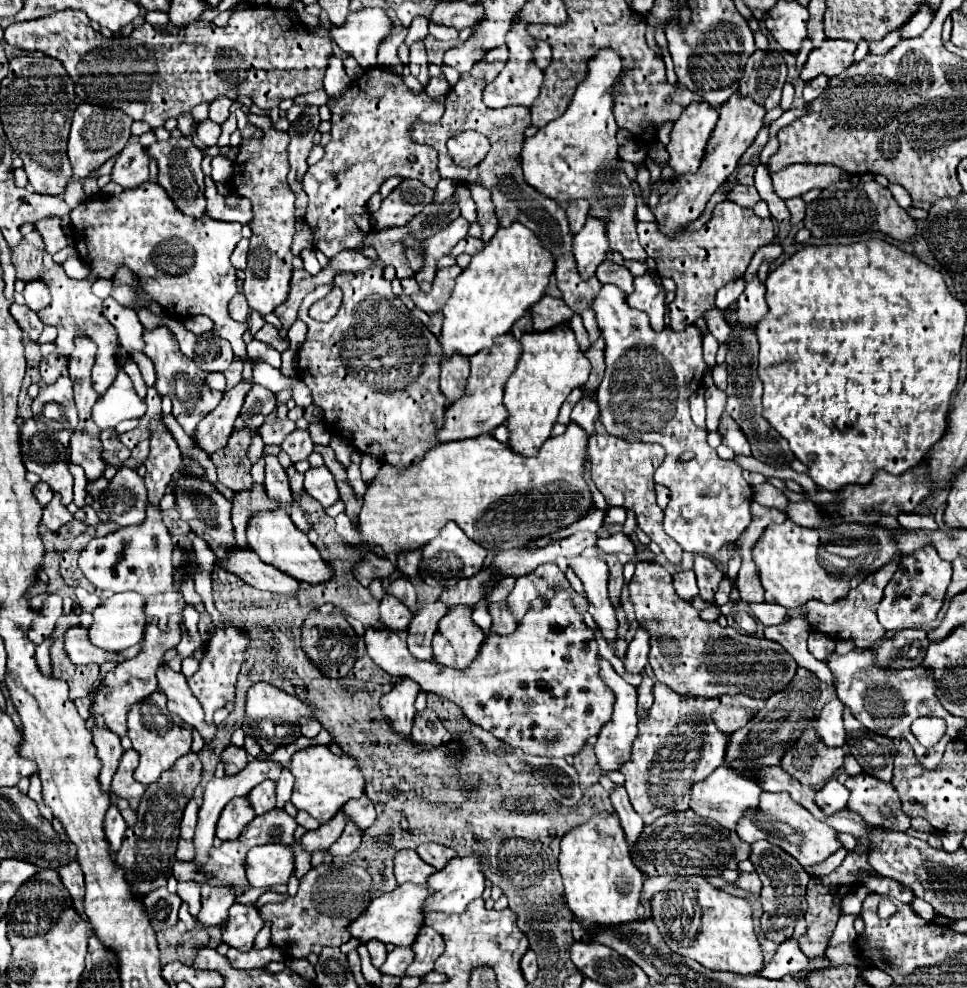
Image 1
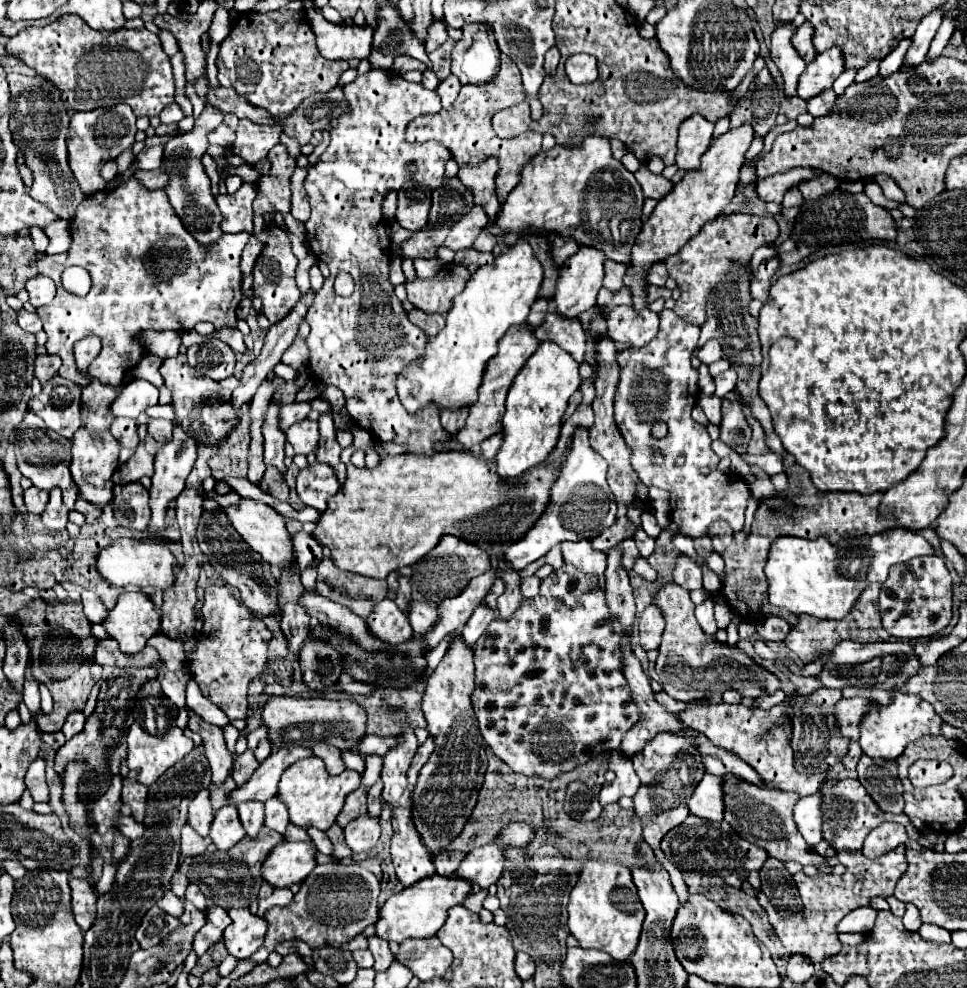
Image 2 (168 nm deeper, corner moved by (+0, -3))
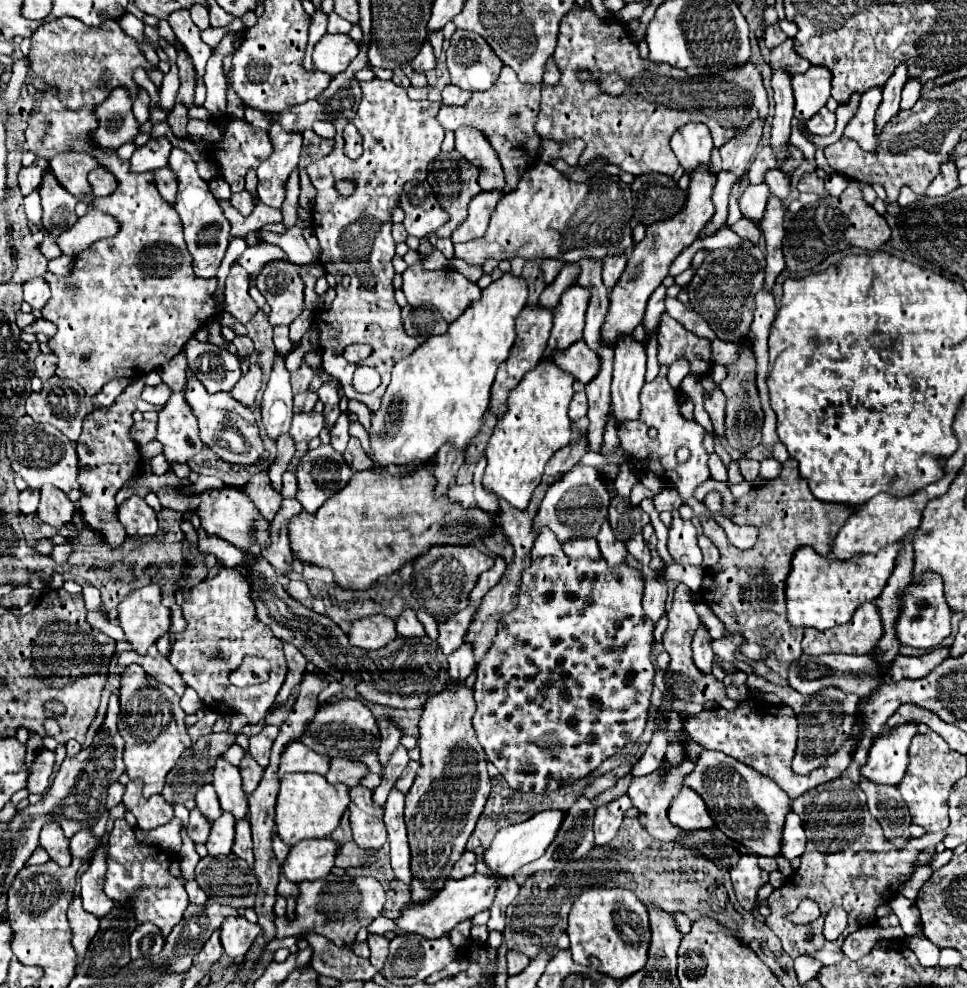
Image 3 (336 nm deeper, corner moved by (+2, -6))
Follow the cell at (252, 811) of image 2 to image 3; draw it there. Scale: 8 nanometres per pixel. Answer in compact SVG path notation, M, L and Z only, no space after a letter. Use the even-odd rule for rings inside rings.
M237 820L233 854L237 858L243 858L249 866L253 866L253 840L251 840L251 828L247 820Z

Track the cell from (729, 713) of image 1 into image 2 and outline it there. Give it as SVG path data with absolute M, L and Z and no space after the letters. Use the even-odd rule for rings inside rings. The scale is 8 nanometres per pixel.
M703 705L695 709L687 709L681 713L681 721L691 729L705 733L717 747L723 747L743 761L747 761L765 783L771 783L775 789L781 791L795 791L801 797L813 795L819 791L825 773L819 775L801 775L793 767L793 749L789 745L791 739L791 723L785 719L787 705L775 705L767 711L743 705Z

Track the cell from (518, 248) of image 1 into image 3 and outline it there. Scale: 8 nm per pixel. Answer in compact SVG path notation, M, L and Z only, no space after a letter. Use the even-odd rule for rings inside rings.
M503 274L501 280L491 282L489 288L483 290L481 300L473 302L463 316L459 316L453 324L449 324L449 330L441 336L427 338L413 354L407 358L401 358L393 366L391 384L387 386L379 412L371 414L371 428L369 432L369 444L371 450L367 456L381 472L387 472L389 466L405 466L401 474L415 472L419 466L431 466L435 464L435 456L441 448L441 444L449 442L455 450L465 452L467 446L473 442L473 438L479 434L483 426L483 416L489 408L491 400L491 384L495 380L495 372L501 362L507 360L507 354L513 348L515 342L515 318L527 304L527 284L523 278L517 278L513 274Z

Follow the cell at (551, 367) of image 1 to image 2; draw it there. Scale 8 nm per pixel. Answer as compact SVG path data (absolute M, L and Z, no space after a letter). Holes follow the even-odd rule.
M541 341L537 351L527 359L523 369L513 379L513 385L507 393L507 411L503 415L505 441L495 457L497 473L503 479L519 477L523 475L523 471L533 469L547 459L559 439L567 401L579 389L579 385L581 375L577 361L573 361L573 357L569 357L569 353L565 353L565 349L561 349L559 345Z

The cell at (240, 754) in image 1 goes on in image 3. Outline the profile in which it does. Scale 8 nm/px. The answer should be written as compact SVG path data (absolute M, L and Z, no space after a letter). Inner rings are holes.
M245 754L239 770L241 770L241 776L243 776L243 790L247 794L251 794L257 788L259 780L263 778L263 768L251 758L251 754Z

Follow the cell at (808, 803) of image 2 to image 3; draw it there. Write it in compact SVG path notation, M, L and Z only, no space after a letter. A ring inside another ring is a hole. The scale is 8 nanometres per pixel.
M789 812L783 826L781 856L787 860L793 860L793 858L799 858L803 850L805 850L805 832L803 832L801 820L799 816L795 816L795 812Z

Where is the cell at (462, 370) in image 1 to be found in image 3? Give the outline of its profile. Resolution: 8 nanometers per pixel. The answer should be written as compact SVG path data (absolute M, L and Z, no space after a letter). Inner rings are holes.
M443 444L443 448L437 454L437 464L433 466L433 476L437 480L437 488L435 488L435 496L443 496L447 494L449 486L455 482L457 470L463 464L463 454L459 454L457 450L451 448L451 444Z

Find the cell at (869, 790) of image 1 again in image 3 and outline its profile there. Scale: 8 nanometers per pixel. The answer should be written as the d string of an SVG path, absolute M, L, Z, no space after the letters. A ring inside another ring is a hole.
M847 778L825 782L813 788L811 792L805 792L803 796L789 800L789 804L791 804L791 810L803 820L807 848L801 856L799 870L791 876L791 880L787 880L787 884L777 888L767 900L771 908L767 926L779 936L783 950L791 958L805 954L805 956L821 960L825 966L837 964L845 956L841 952L843 940L851 932L863 926L875 924L877 920L875 910L881 904L889 904L893 894L901 888L901 884L911 878L915 870L913 860L917 858L917 854L923 850L933 852L935 846L947 836L947 831L926 832L921 838L911 838L905 844L905 848L897 852L895 846L891 846L883 838L883 830L879 822L869 814L865 804L865 794L861 792L861 788ZM805 898L819 904L821 918L811 924L799 926L799 924L793 924L787 918L787 914L791 914L795 906L799 906ZM833 906L841 906L847 910L849 926L835 942L829 942L823 936L823 920ZM809 932L813 932L811 942L805 940Z

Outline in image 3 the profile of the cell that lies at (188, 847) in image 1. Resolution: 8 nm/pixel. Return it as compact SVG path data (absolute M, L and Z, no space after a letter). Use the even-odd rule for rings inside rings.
M193 808L189 816L189 824L187 824L189 838L193 842L205 842L209 836L209 830L211 830L211 822L207 822L207 818L197 808Z

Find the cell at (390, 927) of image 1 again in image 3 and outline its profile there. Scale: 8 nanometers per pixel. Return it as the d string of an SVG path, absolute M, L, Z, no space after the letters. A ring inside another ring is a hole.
M475 872L475 874L461 878L461 880L451 878L451 880L447 880L445 888L433 900L429 900L425 904L409 904L403 910L401 918L395 920L395 924L411 934L421 934L427 938L441 938L441 936L449 934L459 922L473 918L477 912L489 910L495 900L495 892L497 892L501 880L503 880L503 876L493 874L493 872L489 872L489 874Z

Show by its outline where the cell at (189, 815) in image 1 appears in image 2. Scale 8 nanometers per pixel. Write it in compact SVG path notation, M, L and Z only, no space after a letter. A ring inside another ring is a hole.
M201 789L193 801L189 803L189 817L187 823L201 835L207 837L209 835L209 825L213 821L213 809L209 803L209 789Z

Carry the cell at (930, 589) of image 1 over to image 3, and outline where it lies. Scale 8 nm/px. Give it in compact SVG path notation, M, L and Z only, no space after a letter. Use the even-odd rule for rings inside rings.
M933 572L923 574L921 584L911 584L903 596L903 612L897 620L897 638L901 644L913 646L913 648L937 648L949 634L951 634L951 610L947 608L945 596L943 596L943 582L941 576L935 576Z

